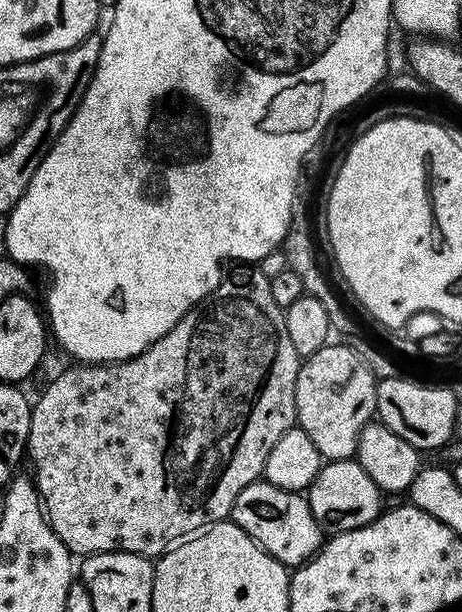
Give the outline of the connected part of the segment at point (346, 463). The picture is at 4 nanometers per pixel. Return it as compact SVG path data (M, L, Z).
M353 458L335 459L327 462L308 488L308 502L314 519L323 528L339 531L354 531L372 523L384 510L384 492L368 477L368 473Z

